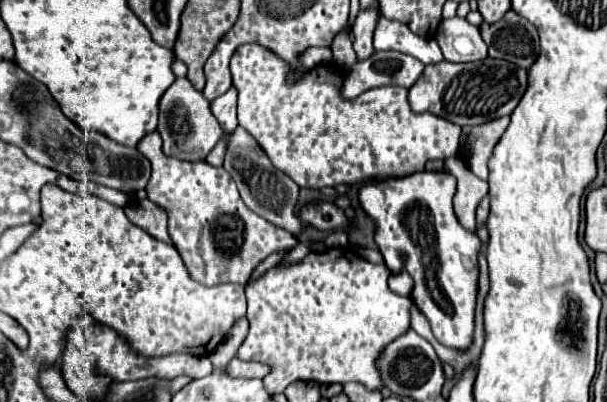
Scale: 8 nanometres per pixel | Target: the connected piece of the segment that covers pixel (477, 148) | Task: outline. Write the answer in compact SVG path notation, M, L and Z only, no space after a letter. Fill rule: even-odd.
M509 116L485 122L481 126L461 128L461 142L459 142L461 156L465 158L469 170L481 180L487 180L487 160L507 126L509 126Z

